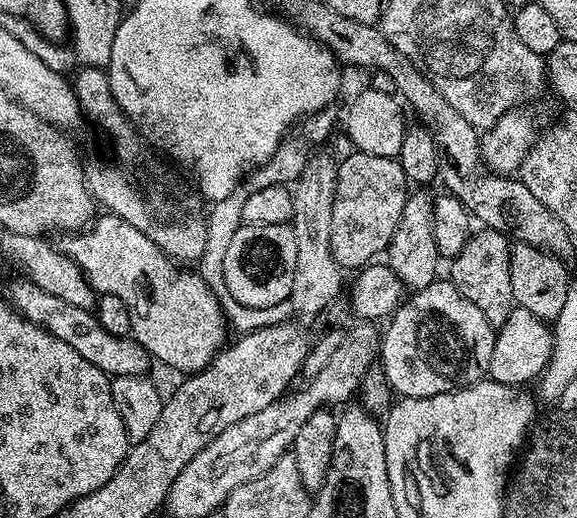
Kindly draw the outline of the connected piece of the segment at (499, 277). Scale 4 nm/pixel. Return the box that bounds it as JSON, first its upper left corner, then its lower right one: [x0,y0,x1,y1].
[447,230,513,325]

